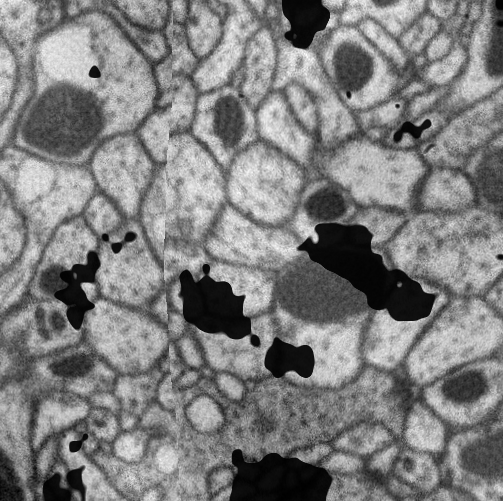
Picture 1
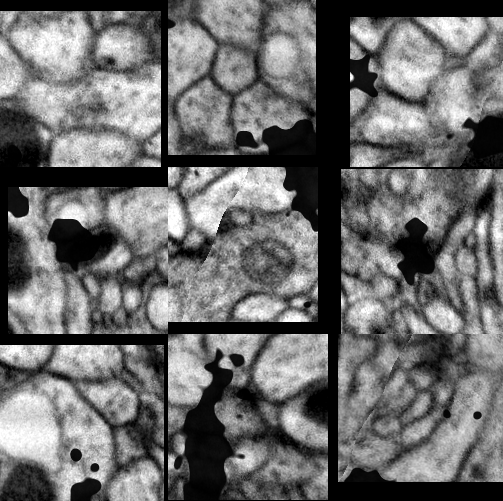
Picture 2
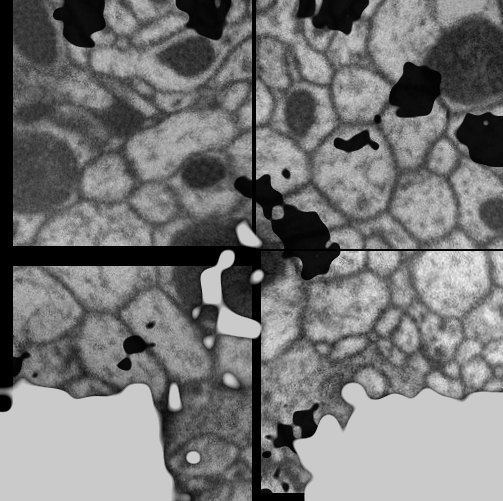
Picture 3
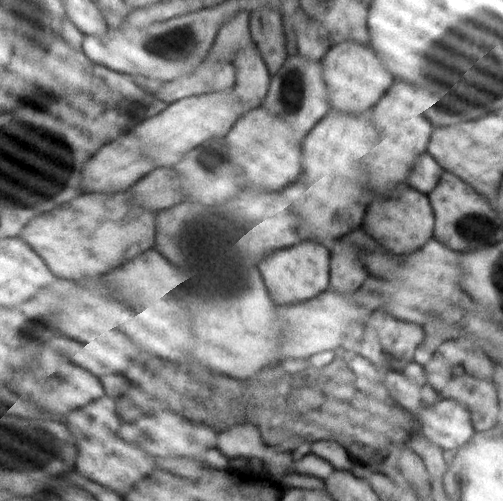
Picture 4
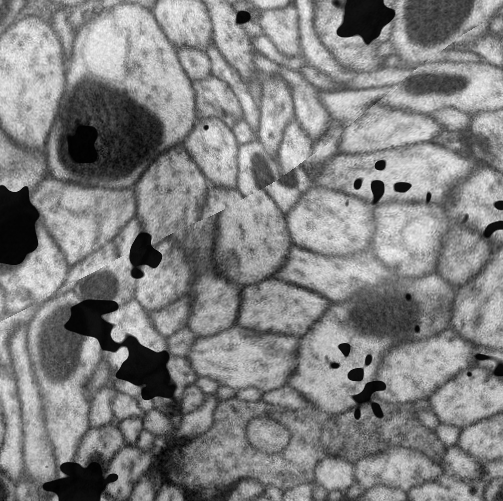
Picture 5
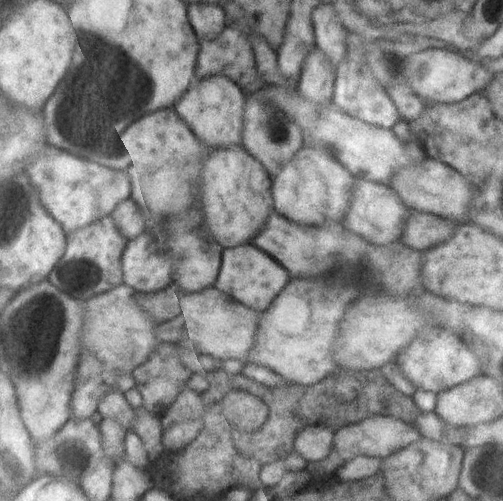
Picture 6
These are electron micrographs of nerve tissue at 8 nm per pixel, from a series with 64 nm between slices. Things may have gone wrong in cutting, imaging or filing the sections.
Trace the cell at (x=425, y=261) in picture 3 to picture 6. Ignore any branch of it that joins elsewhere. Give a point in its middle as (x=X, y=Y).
(x=115, y=338)

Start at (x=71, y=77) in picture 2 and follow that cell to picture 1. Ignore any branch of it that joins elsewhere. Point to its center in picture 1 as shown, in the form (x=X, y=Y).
(x=381, y=177)

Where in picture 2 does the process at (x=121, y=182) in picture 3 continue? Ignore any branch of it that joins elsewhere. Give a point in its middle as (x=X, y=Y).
(x=119, y=47)

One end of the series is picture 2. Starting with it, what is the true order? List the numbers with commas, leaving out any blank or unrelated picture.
2, 1, 3, 4, 5, 6

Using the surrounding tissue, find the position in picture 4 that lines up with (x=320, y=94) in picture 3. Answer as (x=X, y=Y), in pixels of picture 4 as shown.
(x=314, y=68)

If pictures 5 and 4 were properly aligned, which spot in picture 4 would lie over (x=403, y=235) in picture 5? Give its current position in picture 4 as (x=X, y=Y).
(x=204, y=172)

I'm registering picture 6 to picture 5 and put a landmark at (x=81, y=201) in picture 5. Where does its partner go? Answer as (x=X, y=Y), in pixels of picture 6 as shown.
(x=75, y=171)

